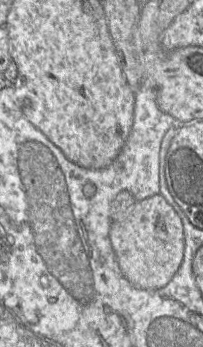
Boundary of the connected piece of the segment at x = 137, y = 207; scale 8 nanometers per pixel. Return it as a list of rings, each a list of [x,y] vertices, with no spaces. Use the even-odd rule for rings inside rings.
[[[160,194],[135,201],[134,206],[122,219],[112,222],[110,240],[121,272],[137,288],[157,290],[165,287],[173,279],[183,261],[184,234],[181,220]]]

